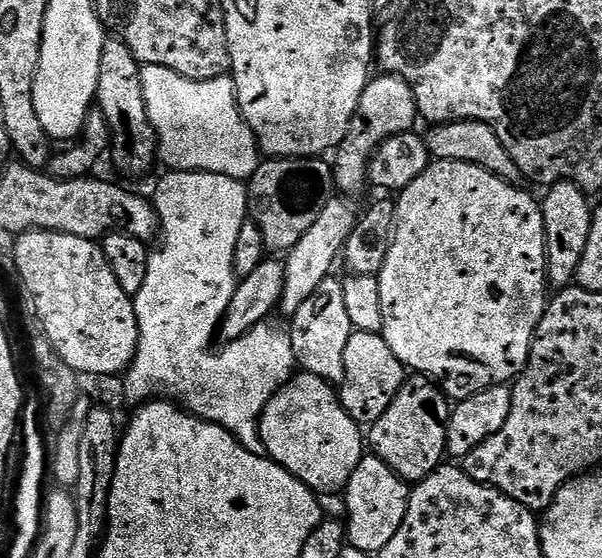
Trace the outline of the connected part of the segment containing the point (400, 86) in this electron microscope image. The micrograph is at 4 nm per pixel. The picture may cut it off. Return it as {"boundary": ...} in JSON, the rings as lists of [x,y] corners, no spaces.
{"boundary":[[[381,73],[379,77],[373,77],[362,92],[362,100],[358,100],[356,115],[352,118],[352,128],[334,151],[334,186],[344,196],[362,193],[364,186],[369,185],[368,165],[372,163],[372,156],[378,147],[390,136],[409,133],[415,127],[412,125],[418,122],[412,86],[393,74]]]}

